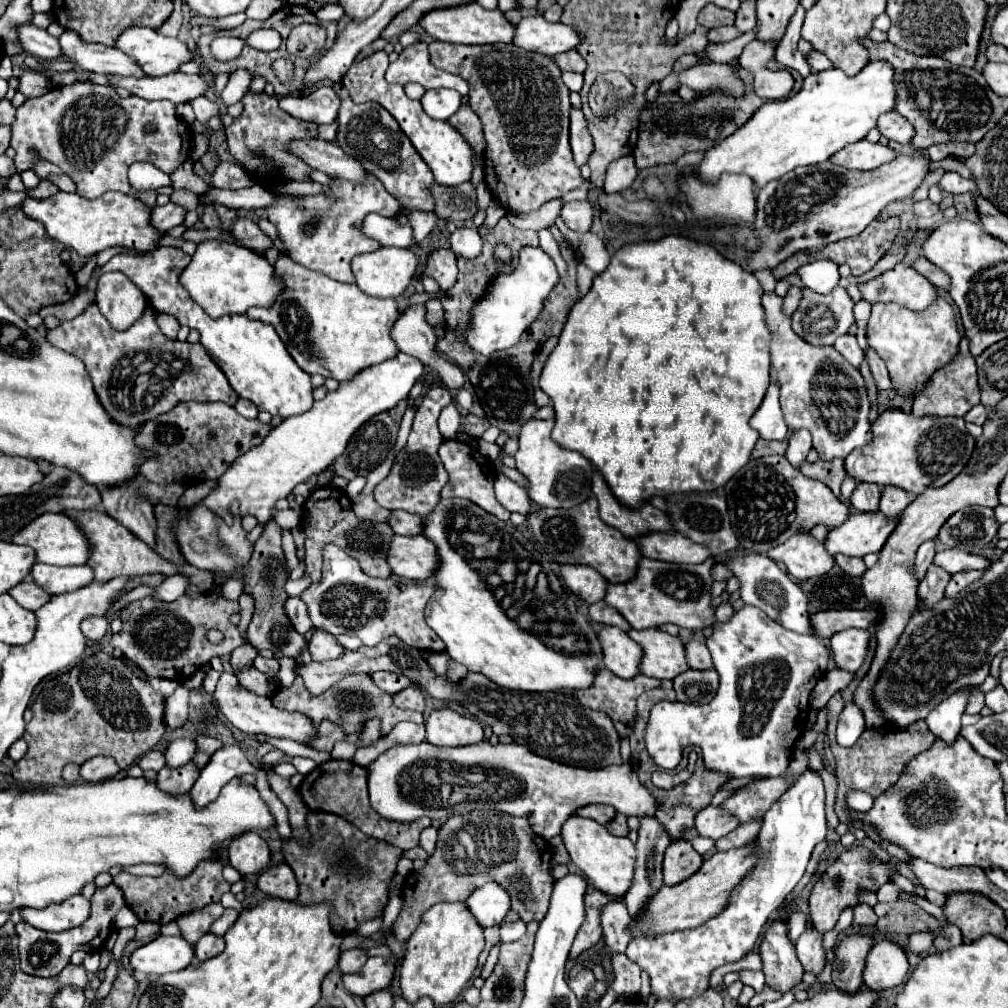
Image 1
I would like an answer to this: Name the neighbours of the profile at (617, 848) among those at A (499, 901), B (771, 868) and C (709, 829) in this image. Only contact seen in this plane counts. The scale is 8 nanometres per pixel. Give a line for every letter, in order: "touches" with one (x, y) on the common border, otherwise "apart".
A: apart
B: apart
C: apart

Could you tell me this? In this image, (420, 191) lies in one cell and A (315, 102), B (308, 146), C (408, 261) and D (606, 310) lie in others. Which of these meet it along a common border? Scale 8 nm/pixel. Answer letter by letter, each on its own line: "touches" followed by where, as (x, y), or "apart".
A: touches (339, 101)
B: touches (350, 156)
C: apart
D: apart

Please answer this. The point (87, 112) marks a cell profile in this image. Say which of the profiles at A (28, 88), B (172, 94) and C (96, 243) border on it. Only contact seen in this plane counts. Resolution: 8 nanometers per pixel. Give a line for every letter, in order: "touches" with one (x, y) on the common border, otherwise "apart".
A: touches (40, 95)
B: touches (154, 99)
C: touches (118, 191)

